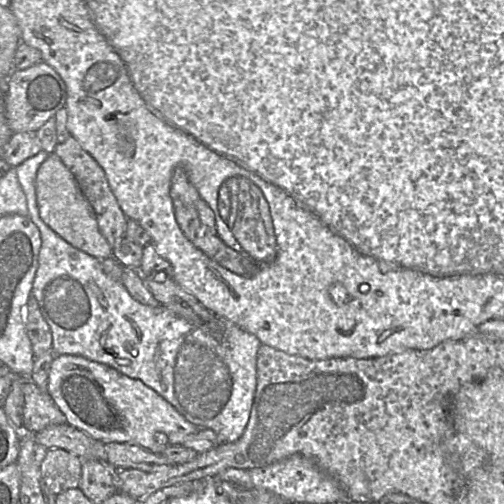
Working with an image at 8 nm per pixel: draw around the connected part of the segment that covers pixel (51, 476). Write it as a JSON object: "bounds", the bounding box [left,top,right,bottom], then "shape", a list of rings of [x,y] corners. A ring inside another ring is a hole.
{"bounds":[40,449,82,495],"shape":[[[48,449],[40,467],[42,486],[53,495],[78,488],[82,462],[80,457],[67,450]]]}

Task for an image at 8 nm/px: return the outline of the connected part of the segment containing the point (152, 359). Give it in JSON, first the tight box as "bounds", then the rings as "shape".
{"bounds":[15,150,262,444],"shape":[[[40,150],[15,167],[19,183],[25,193],[28,217],[41,235],[38,268],[33,281],[31,296],[51,328],[56,355],[79,355],[88,360],[111,366],[120,373],[139,379],[152,388],[189,422],[201,429],[215,432],[218,444],[232,443],[241,437],[249,421],[257,384],[257,352],[262,345],[253,334],[228,322],[222,322],[222,333],[208,332],[176,315],[169,308],[152,307],[138,302],[120,281],[109,277],[100,259],[73,247],[41,219],[36,197],[36,176],[39,167],[50,154]]]}

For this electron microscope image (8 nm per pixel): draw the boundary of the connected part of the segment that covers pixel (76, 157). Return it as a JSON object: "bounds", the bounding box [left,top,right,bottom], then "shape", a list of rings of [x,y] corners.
{"bounds":[53,136,128,248],"shape":[[[70,136],[64,142],[58,143],[53,154],[56,154],[74,175],[84,196],[95,212],[101,233],[113,248],[113,246],[117,245],[121,239],[125,237],[128,218],[120,208],[109,186],[104,170],[95,159],[82,148],[80,143],[73,136]]]}

